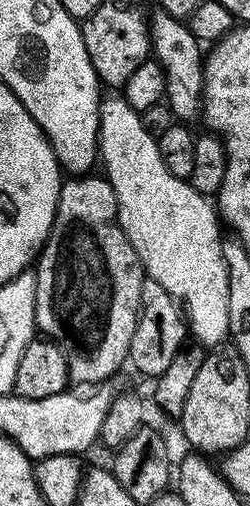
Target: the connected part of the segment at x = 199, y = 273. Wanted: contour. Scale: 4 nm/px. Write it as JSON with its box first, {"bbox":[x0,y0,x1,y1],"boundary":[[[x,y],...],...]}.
{"bbox":[99,96,230,348],"boundary":[[[124,96],[117,98],[106,97],[101,104],[101,137],[99,139],[99,158],[103,163],[105,161],[104,177],[109,179],[109,183],[115,188],[115,196],[117,197],[117,220],[121,225],[123,232],[131,244],[135,248],[137,255],[141,260],[141,265],[145,268],[148,277],[153,278],[159,284],[163,284],[163,288],[167,288],[167,292],[171,297],[176,298],[178,303],[183,304],[183,317],[187,323],[187,330],[190,335],[193,334],[198,343],[206,348],[217,348],[221,341],[230,337],[229,332],[229,313],[227,312],[227,268],[225,267],[225,257],[223,256],[223,237],[221,238],[221,226],[218,211],[215,209],[214,203],[208,197],[200,194],[189,180],[173,175],[171,168],[167,168],[167,164],[163,164],[163,156],[159,152],[159,144],[157,143],[157,135],[145,125],[145,119],[142,111],[131,108],[131,104],[127,104]]]}

